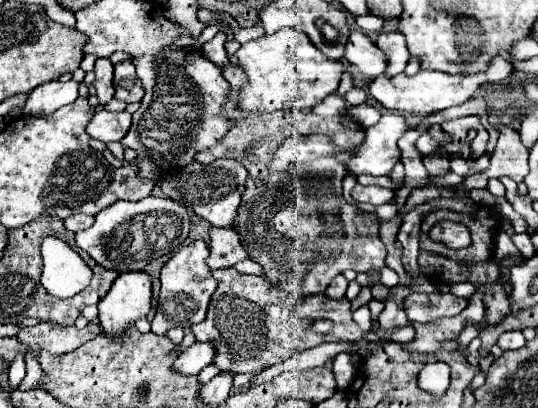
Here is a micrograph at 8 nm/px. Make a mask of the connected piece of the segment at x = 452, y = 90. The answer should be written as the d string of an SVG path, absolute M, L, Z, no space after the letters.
M493 57L489 67L481 73L475 75L449 75L449 73L441 73L441 71L419 71L417 75L405 75L399 73L391 79L387 79L385 75L379 75L375 81L369 83L369 91L371 95L387 109L391 111L399 111L399 113L435 113L441 109L449 109L453 105L461 105L465 101L469 101L473 97L473 93L477 89L481 89L483 85L503 85L511 75L515 73L513 63L509 63L503 57Z

